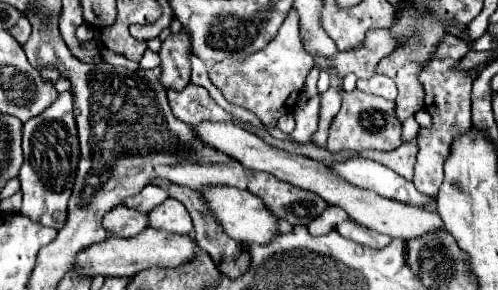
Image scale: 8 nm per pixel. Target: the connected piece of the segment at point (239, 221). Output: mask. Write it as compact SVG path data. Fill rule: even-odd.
M212 186L212 188L204 188L202 190L204 200L208 204L208 208L214 212L216 220L220 220L220 224L224 224L224 230L238 242L250 242L250 244L270 244L278 234L278 216L274 216L266 204L254 196L252 192L246 190L238 190L238 188L228 188L228 186Z

